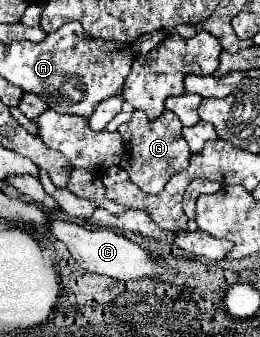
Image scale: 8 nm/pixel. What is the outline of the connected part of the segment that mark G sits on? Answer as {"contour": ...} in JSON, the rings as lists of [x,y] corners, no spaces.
{"contour":[[[135,110],[131,120],[119,126],[123,138],[123,156],[119,166],[129,172],[131,182],[135,182],[145,194],[161,192],[173,174],[189,166],[191,150],[181,136],[181,128],[183,124],[169,110],[165,110],[157,120],[149,120],[145,112]]]}

